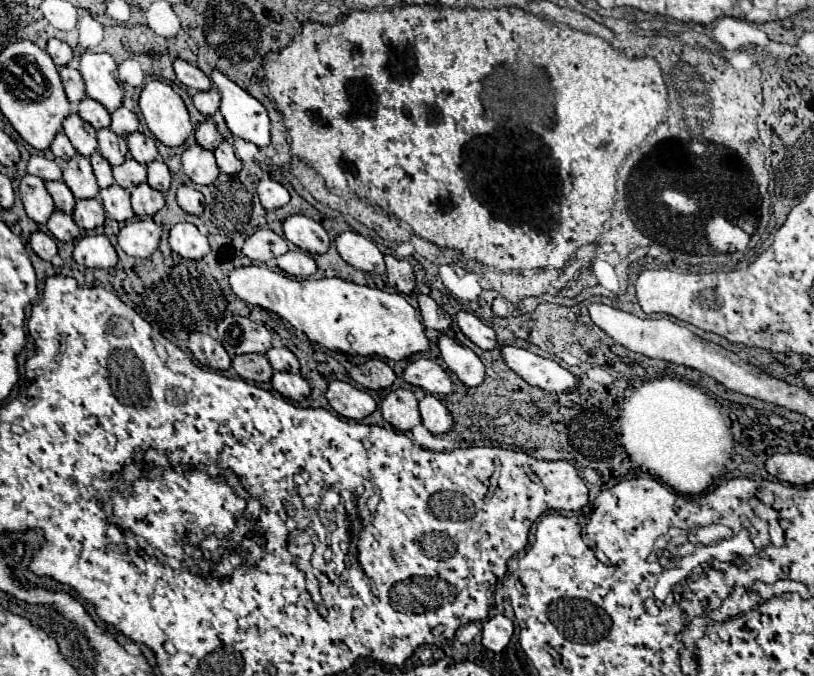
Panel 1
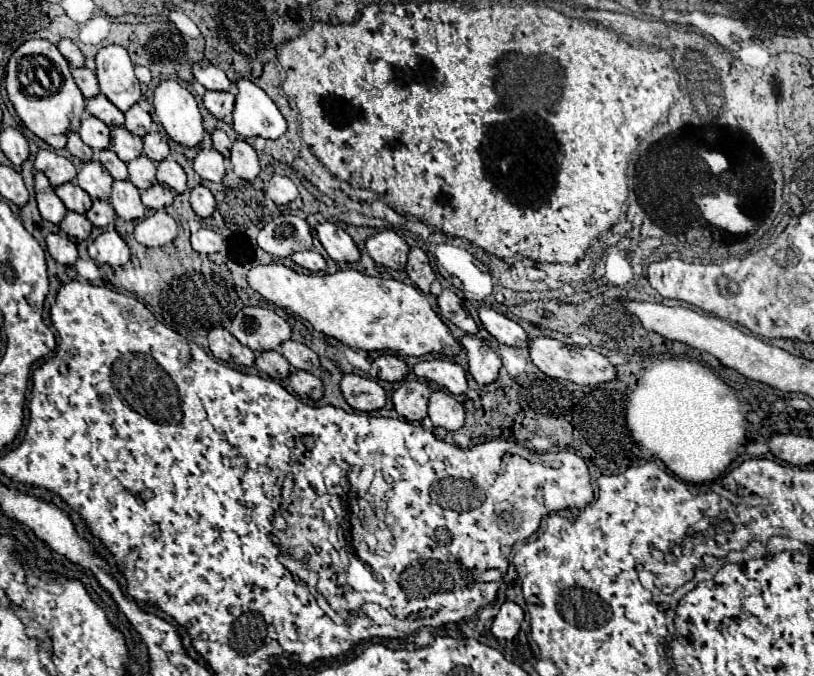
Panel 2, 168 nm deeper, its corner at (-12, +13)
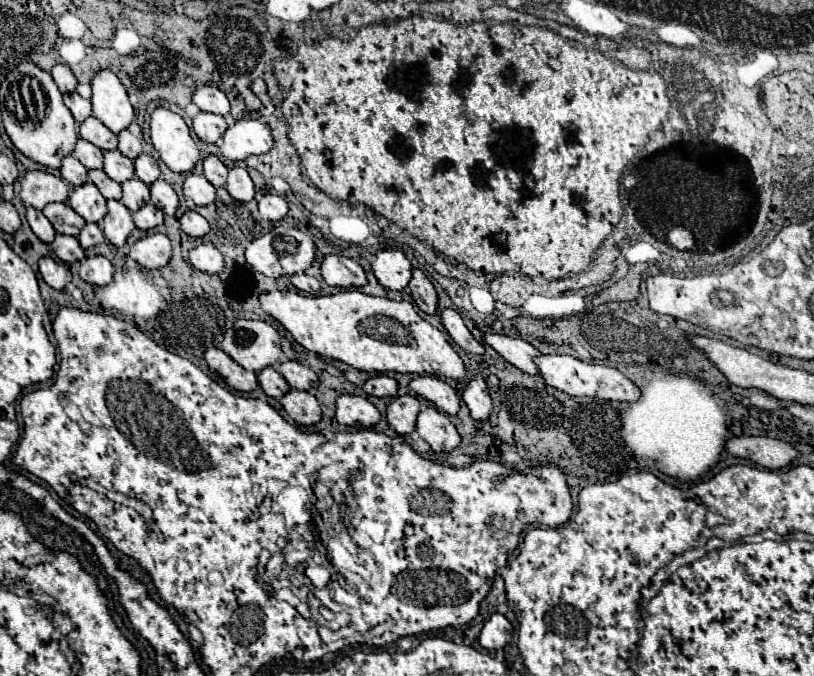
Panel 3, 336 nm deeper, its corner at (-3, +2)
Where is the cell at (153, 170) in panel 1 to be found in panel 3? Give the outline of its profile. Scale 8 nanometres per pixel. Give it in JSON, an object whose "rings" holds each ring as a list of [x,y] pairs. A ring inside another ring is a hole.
{"rings":[[[155,180],[151,184],[151,202],[169,216],[173,216],[179,208],[179,198],[171,184],[167,184],[165,180]]]}

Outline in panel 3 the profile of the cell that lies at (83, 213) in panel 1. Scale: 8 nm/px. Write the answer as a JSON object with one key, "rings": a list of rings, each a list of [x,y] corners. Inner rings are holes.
{"rings":[[[87,222],[83,226],[83,230],[79,232],[79,242],[81,242],[83,248],[91,248],[91,246],[97,246],[97,244],[105,242],[105,238],[103,238],[101,228],[95,222]]]}

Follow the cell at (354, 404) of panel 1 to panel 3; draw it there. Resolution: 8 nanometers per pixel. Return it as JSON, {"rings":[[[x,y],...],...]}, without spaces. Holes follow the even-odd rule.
{"rings":[[[341,394],[337,398],[335,418],[337,418],[339,424],[345,424],[345,426],[371,428],[379,422],[381,414],[367,398],[355,396],[355,394]]]}

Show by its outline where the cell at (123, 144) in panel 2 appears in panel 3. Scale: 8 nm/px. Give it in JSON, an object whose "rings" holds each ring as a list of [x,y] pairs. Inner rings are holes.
{"rings":[[[107,150],[105,152],[105,166],[103,166],[103,170],[115,182],[125,182],[125,180],[135,176],[133,160],[123,156],[119,150]]]}

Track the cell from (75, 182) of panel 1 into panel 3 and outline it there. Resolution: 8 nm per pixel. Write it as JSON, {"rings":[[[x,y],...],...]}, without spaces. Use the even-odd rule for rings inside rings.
{"rings":[[[85,182],[83,186],[77,186],[71,194],[67,204],[81,214],[87,222],[101,222],[103,216],[107,214],[105,208],[105,198],[99,194],[97,186],[91,186],[91,182]]]}

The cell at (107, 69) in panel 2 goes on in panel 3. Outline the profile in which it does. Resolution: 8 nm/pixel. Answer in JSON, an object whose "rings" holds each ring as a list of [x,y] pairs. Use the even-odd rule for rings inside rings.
{"rings":[[[105,68],[95,72],[91,88],[93,88],[91,98],[93,116],[99,118],[115,134],[129,128],[129,124],[135,118],[135,112],[121,80],[109,68]]]}

